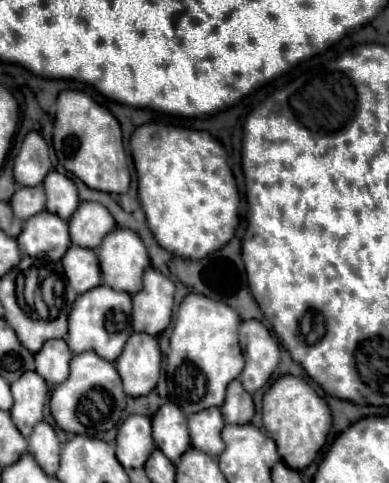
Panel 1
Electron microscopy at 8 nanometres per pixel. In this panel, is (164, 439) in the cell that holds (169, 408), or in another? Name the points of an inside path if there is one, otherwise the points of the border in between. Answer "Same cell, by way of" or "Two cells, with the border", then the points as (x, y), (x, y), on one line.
Same cell, by way of (165, 424)

